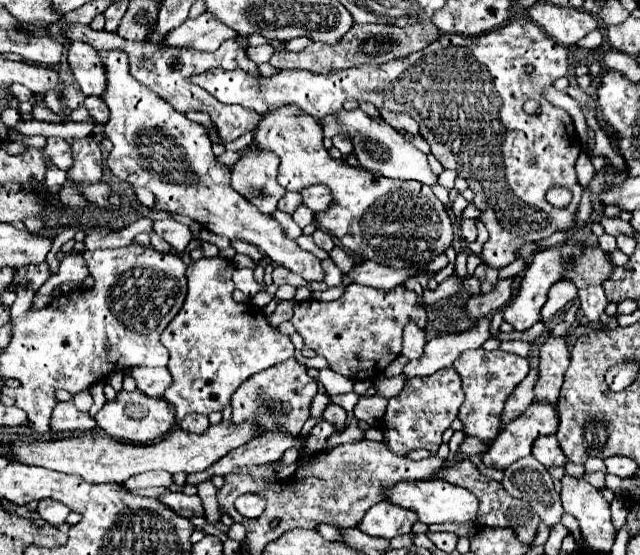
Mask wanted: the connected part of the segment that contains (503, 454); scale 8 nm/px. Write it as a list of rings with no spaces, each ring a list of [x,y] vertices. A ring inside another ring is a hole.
[[[534,402],[514,422],[508,422],[496,442],[482,456],[486,466],[508,468],[512,462],[530,456],[532,442],[538,436],[556,434],[558,410],[550,402]]]

